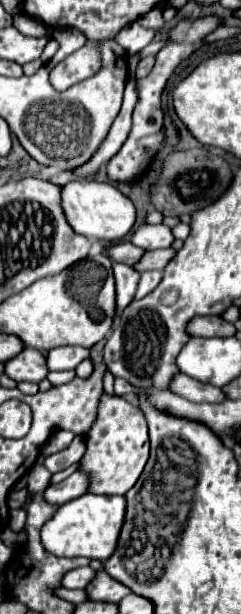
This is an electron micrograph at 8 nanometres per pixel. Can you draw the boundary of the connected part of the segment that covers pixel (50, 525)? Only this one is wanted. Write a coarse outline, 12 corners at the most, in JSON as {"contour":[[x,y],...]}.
{"contour":[[123,495],[77,497],[41,527],[47,553],[107,561]]}

